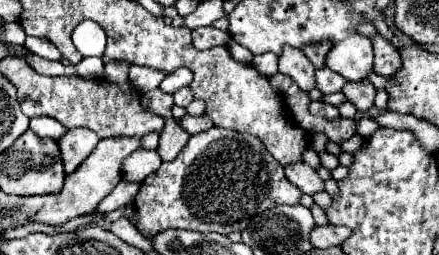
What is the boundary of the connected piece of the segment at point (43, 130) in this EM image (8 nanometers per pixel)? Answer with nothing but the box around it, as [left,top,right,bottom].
[30,117,66,139]

